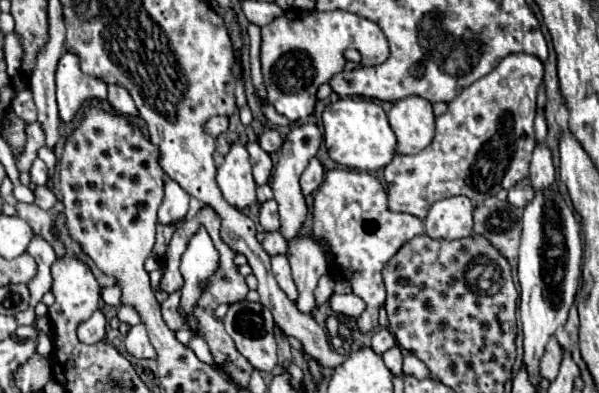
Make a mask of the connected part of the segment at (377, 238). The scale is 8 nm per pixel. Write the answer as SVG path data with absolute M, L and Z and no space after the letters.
M332 169L326 173L322 187L314 199L314 235L324 239L334 253L334 279L342 277L352 283L352 291L366 301L366 311L358 317L358 329L362 333L378 327L378 307L384 305L384 281L382 267L398 253L404 241L424 235L424 223L410 213L392 213L388 209L388 197L380 181L354 169Z

